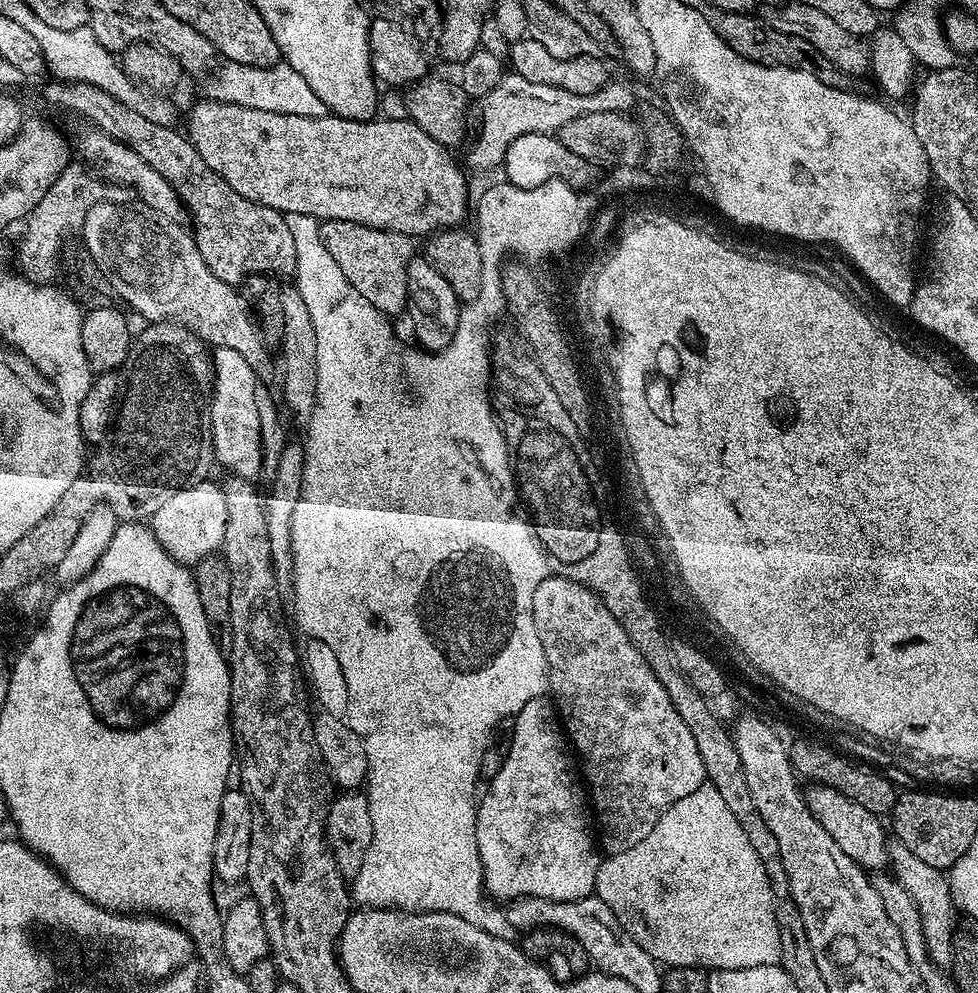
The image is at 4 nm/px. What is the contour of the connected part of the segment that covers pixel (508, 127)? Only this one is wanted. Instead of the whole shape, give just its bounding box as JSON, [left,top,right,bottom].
[472,71,636,169]

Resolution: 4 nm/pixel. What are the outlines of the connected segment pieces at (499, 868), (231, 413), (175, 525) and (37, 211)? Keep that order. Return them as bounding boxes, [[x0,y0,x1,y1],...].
[[476,698,602,902],[208,349,264,481],[150,479,226,566],[16,163,101,285]]

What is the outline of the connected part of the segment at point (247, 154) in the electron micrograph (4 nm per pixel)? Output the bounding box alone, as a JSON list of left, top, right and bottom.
[186,99,469,238]

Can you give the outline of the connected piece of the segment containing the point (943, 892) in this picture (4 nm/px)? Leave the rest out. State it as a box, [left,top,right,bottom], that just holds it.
[888,842,958,970]

